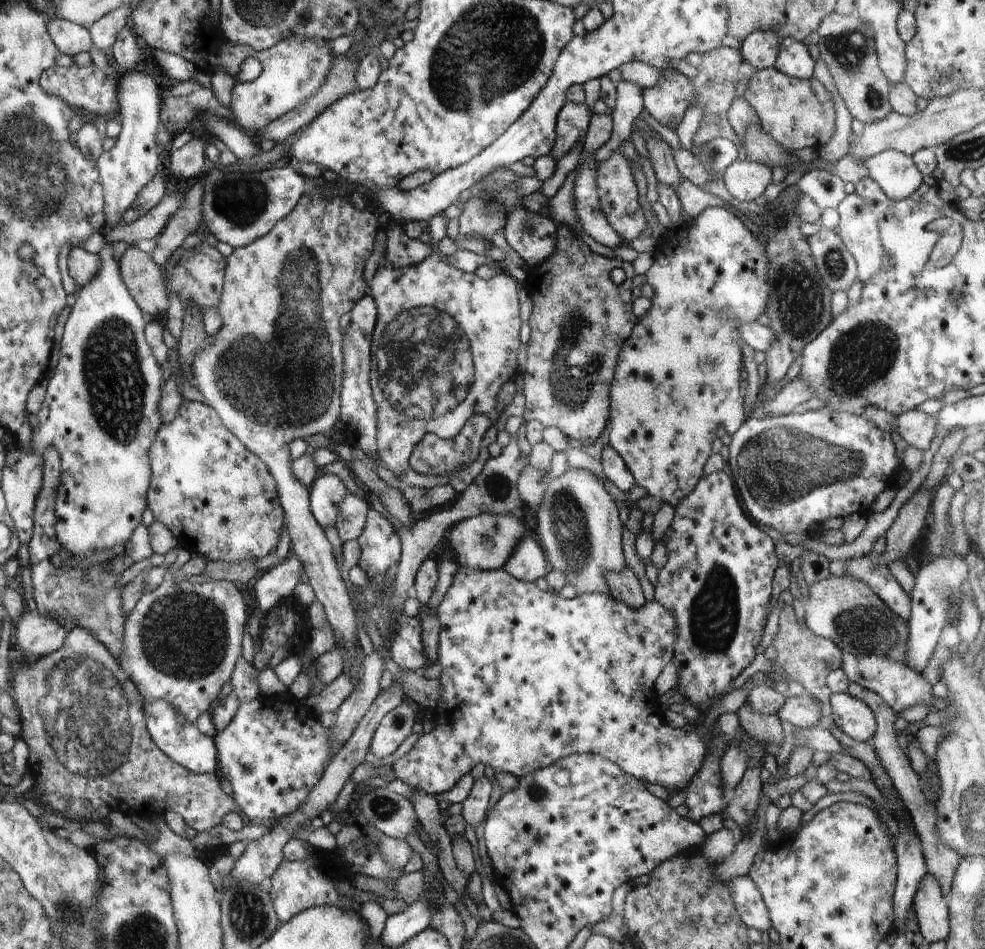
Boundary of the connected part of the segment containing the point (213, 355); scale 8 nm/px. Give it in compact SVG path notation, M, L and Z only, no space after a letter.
M315 186L304 194L290 215L275 224L274 230L248 246L236 247L228 257L227 282L218 308L223 323L214 335L214 343L200 348L193 368L193 382L226 427L270 467L275 483L279 485L279 499L287 513L290 554L302 561L315 600L321 602L326 611L335 635L335 646L347 650L345 668L358 682L362 670L356 651L359 640L355 603L340 576L332 545L311 511L310 490L296 478L292 472L293 462L288 458L291 440L310 438L316 433L330 435L330 430L338 426L340 390L334 386L332 378L326 376L322 364L342 364L338 320L364 295L371 294L370 280L363 277L363 272L381 226L374 213L351 205L349 195L326 190L330 190L330 186Z

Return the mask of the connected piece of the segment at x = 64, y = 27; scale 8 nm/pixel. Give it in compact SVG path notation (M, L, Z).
M58 17L47 19L47 31L59 48L59 54L72 58L83 52L88 53L93 44L86 27Z

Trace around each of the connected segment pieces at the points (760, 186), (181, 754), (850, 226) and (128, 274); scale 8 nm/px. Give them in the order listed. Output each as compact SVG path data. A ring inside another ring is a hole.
M735 160L722 174L724 184L737 200L755 200L772 183L772 172L763 164L745 160Z
M148 699L143 701L143 708L152 740L173 761L179 762L184 768L195 773L214 773L218 768L219 754L216 754L217 746L213 738L204 736L196 727L196 723L186 720L186 717L182 716L167 700Z
M856 192L847 194L844 200L837 206L840 220L839 224L839 237L842 239L844 246L848 249L848 252L854 257L857 262L857 278L866 283L871 279L876 272L882 272L882 270L888 270L890 268L890 262L888 262L888 256L884 254L882 246L880 246L880 240L884 238L877 226L876 217L872 214L869 204Z
M136 245L130 246L120 258L123 280L135 297L140 310L152 318L162 316L168 308L166 282L151 253L144 252Z

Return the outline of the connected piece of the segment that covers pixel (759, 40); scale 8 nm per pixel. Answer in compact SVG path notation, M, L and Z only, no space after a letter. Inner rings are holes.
M756 31L743 38L739 51L755 72L775 66L780 39L771 31Z

